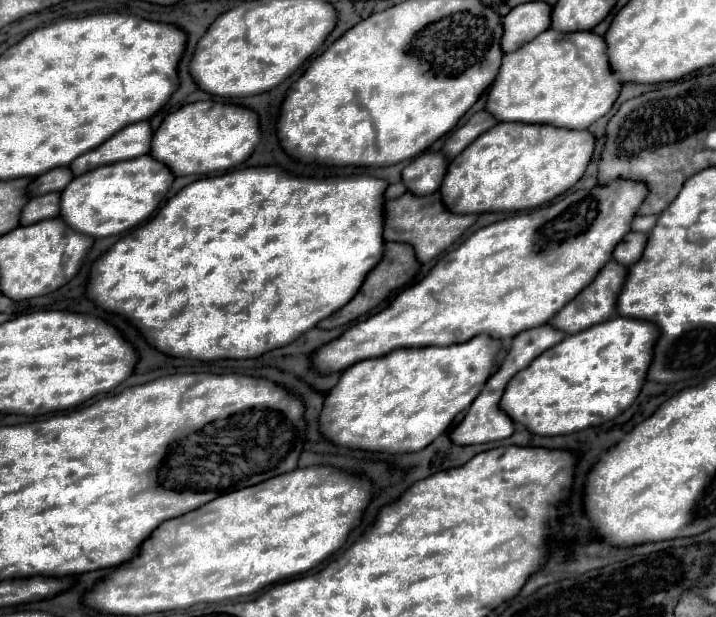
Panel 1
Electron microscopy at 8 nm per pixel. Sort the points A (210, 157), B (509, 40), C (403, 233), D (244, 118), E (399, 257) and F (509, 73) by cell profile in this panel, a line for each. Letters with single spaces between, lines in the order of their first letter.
A D
B
C
E
F

